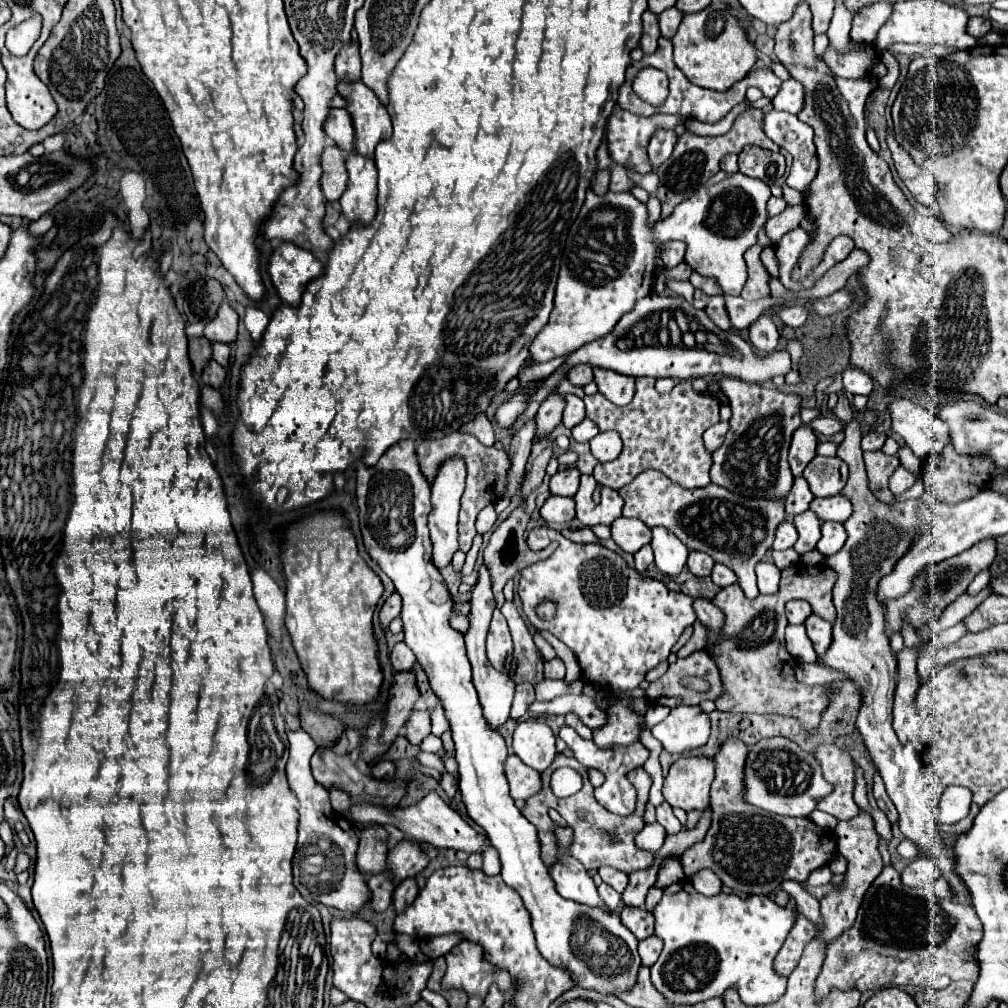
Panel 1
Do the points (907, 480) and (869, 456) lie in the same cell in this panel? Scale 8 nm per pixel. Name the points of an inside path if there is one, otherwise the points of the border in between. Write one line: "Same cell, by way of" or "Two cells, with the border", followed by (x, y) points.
Two cells, with the border (896, 496), (889, 489), (889, 481), (890, 478), (893, 476), (893, 473), (895, 473), (895, 471), (900, 466), (902, 466)

